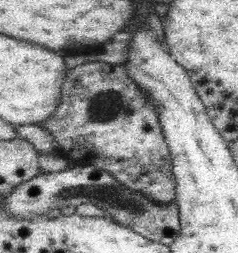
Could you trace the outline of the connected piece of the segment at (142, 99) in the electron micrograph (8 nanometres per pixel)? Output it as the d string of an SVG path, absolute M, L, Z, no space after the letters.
M92 61L77 65L67 73L61 86L61 99L58 101L57 109L36 125L44 127L53 137L61 157L73 161L75 165L98 167L110 173L116 181L131 191L138 191L158 205L167 205L175 199L176 179L158 117L146 93L127 76L127 70L123 65Z

